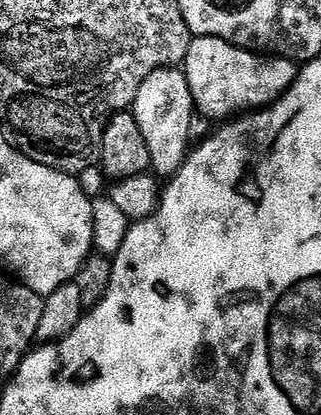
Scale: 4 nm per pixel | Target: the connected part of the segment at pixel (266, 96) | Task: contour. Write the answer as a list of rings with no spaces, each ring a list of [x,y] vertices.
[[[196,36],[189,46],[187,59],[181,65],[187,74],[189,90],[193,94],[193,102],[200,117],[208,116],[214,122],[223,122],[245,112],[253,112],[257,108],[267,108],[274,100],[280,100],[293,86],[299,76],[296,61],[286,60],[284,56],[265,56],[258,52],[247,52],[244,48],[233,46],[221,38]]]

